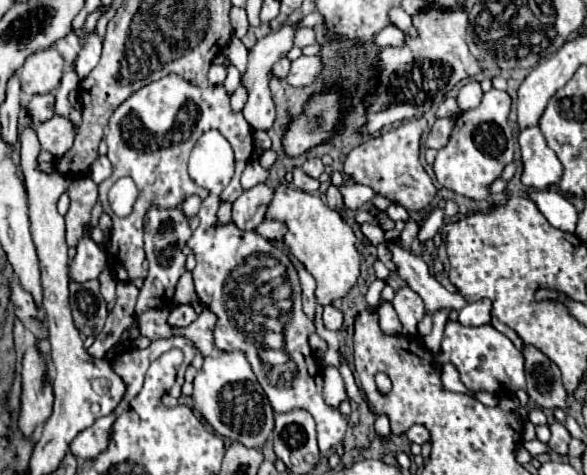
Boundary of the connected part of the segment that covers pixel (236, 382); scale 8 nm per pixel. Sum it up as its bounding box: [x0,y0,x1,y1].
[192,352,274,448]

